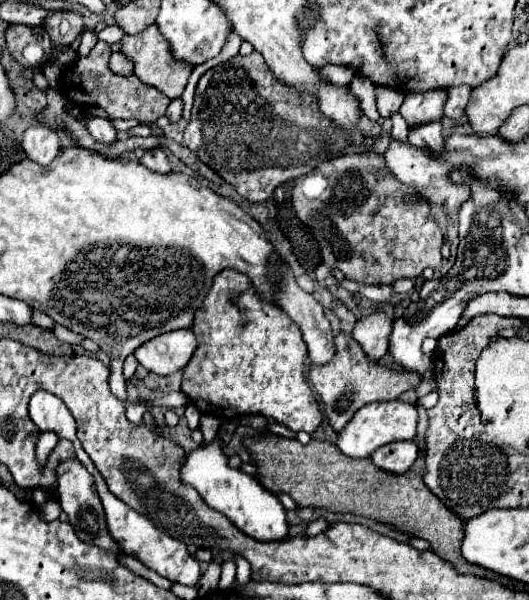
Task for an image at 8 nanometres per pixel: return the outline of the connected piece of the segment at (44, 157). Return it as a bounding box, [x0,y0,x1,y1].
[21,125,59,165]

